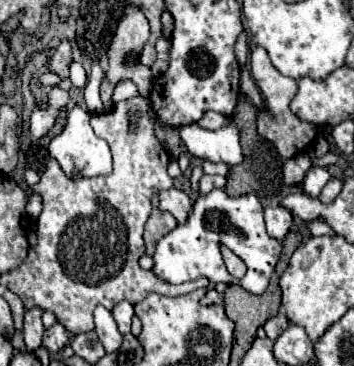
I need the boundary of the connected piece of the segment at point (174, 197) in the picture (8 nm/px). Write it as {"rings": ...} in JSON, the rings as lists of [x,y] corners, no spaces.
{"rings":[[[169,188],[169,190],[163,190],[159,194],[159,206],[161,206],[161,210],[173,214],[179,224],[185,222],[185,218],[187,218],[187,204],[191,204],[191,198],[183,190]]]}

